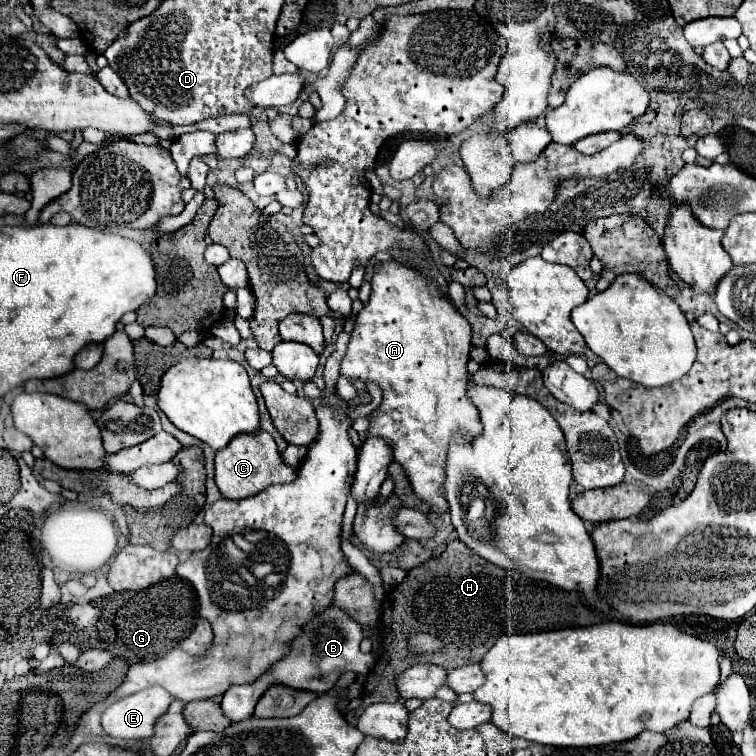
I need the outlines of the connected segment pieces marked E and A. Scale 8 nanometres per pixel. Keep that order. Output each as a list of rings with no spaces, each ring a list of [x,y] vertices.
[[[148,687],[134,695],[122,697],[102,713],[102,727],[110,737],[148,739],[154,723],[164,715],[174,697],[162,687]]]
[[[396,261],[382,263],[380,271],[372,279],[370,301],[356,315],[356,325],[350,335],[348,349],[340,361],[340,375],[348,381],[376,383],[382,391],[382,401],[370,415],[370,425],[366,437],[380,437],[390,443],[394,461],[400,463],[408,475],[412,491],[424,503],[428,503],[434,513],[446,513],[448,501],[444,497],[446,481],[446,457],[450,449],[450,439],[456,429],[466,431],[472,439],[482,433],[480,411],[468,399],[468,353],[470,353],[470,323],[454,309],[454,305],[440,295],[440,291],[428,283],[420,273],[410,267],[402,267]]]

